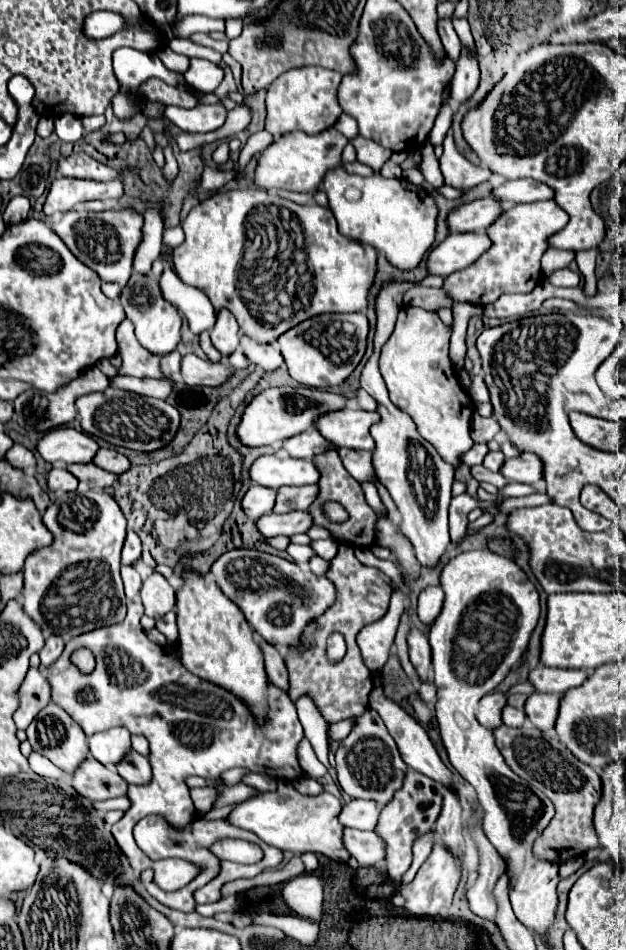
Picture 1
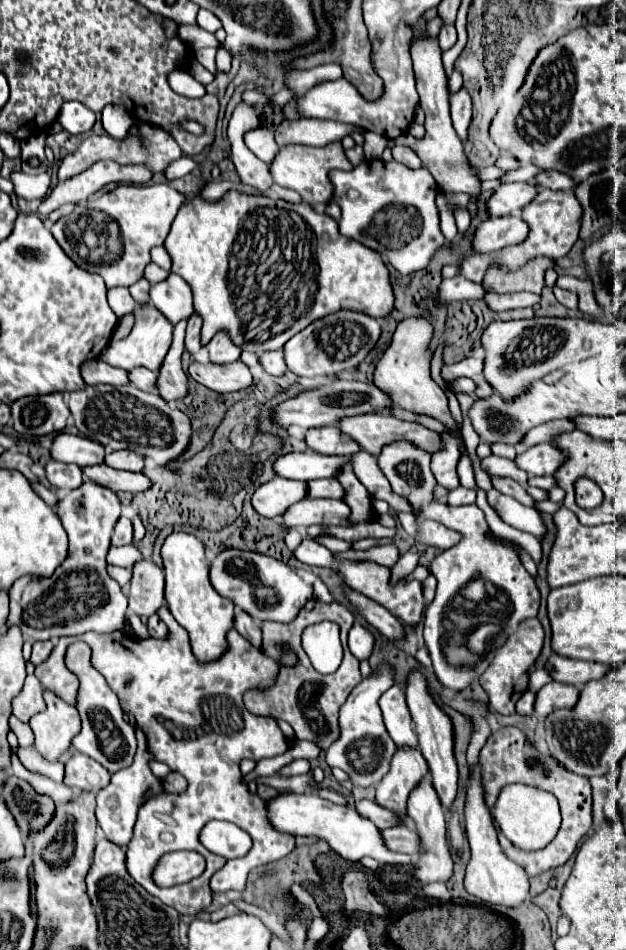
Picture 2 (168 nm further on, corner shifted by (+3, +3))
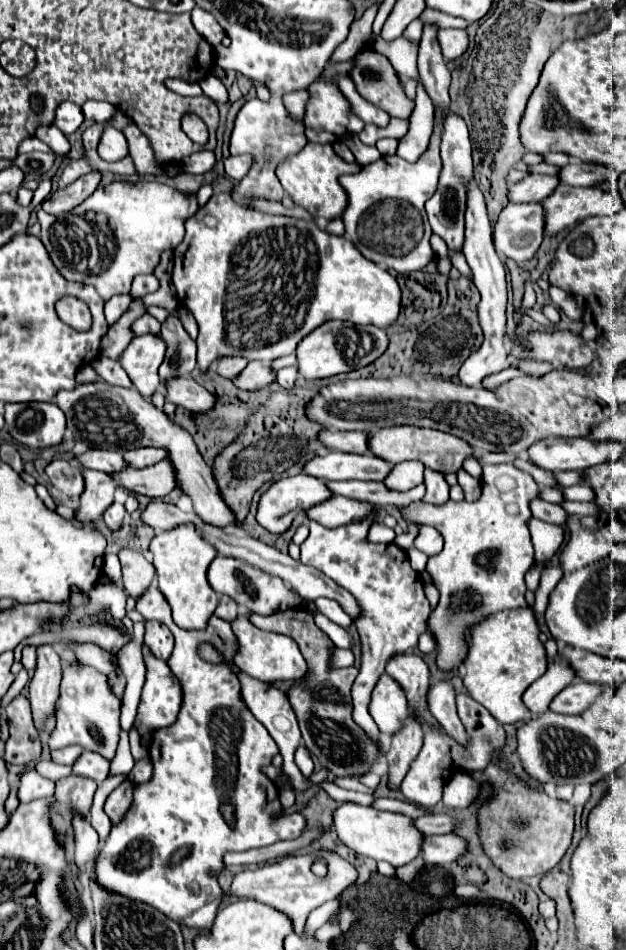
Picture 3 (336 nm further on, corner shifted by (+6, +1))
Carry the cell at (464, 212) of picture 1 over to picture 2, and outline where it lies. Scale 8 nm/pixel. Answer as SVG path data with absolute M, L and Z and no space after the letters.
M531 181L505 183L489 199L489 215L491 217L503 217L503 215L521 213L523 207L527 203L531 203L537 193L539 193L539 187Z

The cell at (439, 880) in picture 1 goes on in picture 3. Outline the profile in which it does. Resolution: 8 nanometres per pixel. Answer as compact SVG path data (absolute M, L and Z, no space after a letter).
M458 695L456 697L456 705L458 705L458 713L460 719L470 735L470 747L460 747L448 733L444 731L436 731L436 729L428 729L424 735L424 745L418 753L418 757L414 759L408 775L404 777L400 791L404 793L406 801L424 807L424 809L432 809L434 805L440 803L442 799L442 787L448 779L448 775L452 775L452 771L484 771L488 765L488 759L492 757L492 751L504 745L504 729L500 723L496 723L496 719L492 719L492 715L488 713L486 707L482 707L478 701L474 701L470 695Z

